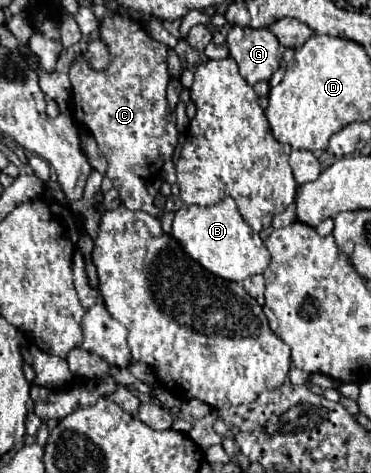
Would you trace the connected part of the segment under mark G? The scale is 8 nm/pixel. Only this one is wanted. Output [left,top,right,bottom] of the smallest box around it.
[227,27,281,85]

